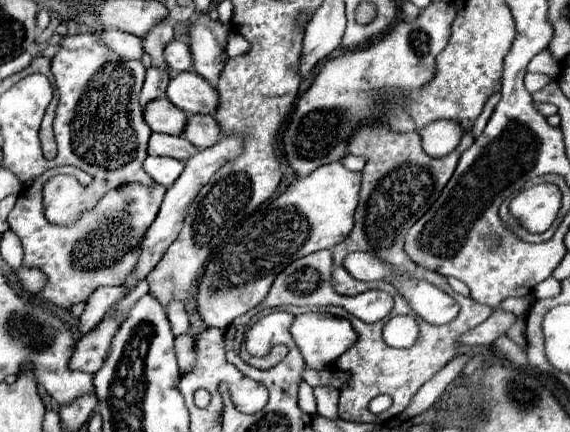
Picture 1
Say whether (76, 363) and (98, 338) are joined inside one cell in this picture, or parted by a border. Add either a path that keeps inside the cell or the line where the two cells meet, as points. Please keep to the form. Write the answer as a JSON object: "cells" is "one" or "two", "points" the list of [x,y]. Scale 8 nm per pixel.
{"cells":"one","points":[[82,351]]}

